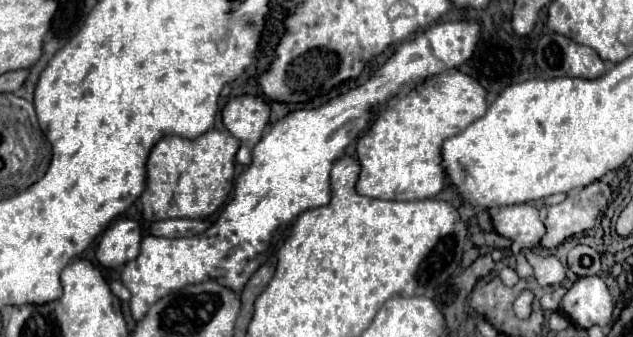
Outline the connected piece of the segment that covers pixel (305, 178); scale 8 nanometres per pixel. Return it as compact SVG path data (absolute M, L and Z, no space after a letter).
M476 22L436 23L418 32L414 40L402 42L394 56L360 88L340 94L320 108L298 110L278 120L254 146L252 164L238 176L234 198L206 232L192 238L142 238L138 258L124 264L120 274L122 284L132 294L130 310L134 320L140 320L168 292L188 284L220 278L222 286L240 294L250 276L260 268L260 254L268 250L272 234L300 212L328 204L330 170L346 146L366 128L372 106L386 102L406 86L414 86L420 78L460 66L472 56L478 36L480 26Z

